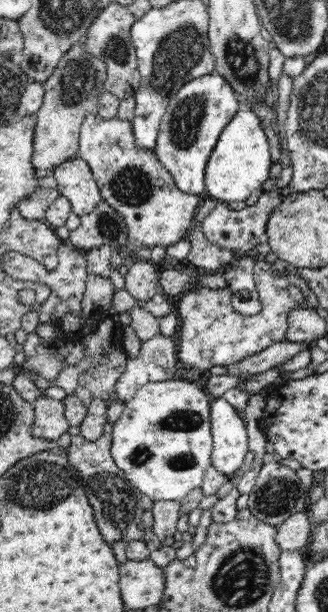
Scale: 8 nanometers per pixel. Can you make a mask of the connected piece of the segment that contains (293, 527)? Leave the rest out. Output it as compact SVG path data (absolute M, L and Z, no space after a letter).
M302 511L292 514L277 526L275 541L280 550L302 550L312 535L310 523L308 511Z

